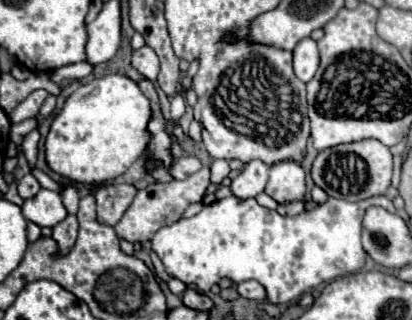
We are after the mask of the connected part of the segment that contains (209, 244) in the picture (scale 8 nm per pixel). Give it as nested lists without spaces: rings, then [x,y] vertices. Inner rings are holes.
[[[229,196],[213,204],[207,204],[197,216],[181,218],[171,226],[161,228],[153,236],[151,244],[157,256],[161,258],[169,276],[175,276],[185,284],[193,284],[201,292],[209,292],[211,286],[217,284],[221,278],[231,278],[237,284],[245,280],[257,280],[265,286],[269,302],[291,304],[307,290],[323,282],[331,282],[339,276],[357,272],[363,266],[367,254],[361,248],[361,222],[369,206],[381,206],[385,210],[395,212],[393,202],[385,196],[375,196],[363,202],[327,198],[327,202],[319,204],[313,210],[303,210],[297,216],[281,216],[277,210],[267,210],[259,206],[253,198],[241,200],[241,198]]]

